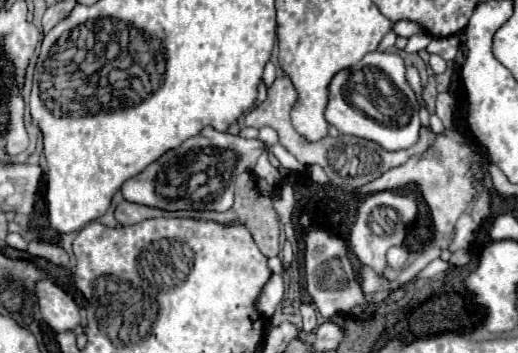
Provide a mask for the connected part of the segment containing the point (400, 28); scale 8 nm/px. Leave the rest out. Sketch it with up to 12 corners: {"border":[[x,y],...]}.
{"border":[[399,21],[393,31],[401,37],[421,33],[421,27],[411,21]]}

